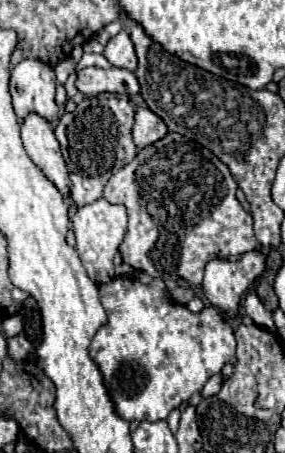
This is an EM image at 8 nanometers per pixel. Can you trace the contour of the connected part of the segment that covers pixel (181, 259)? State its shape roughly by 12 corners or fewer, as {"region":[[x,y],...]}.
{"region":[[169,132],[107,182],[125,264],[201,286],[257,248],[237,182]]}

